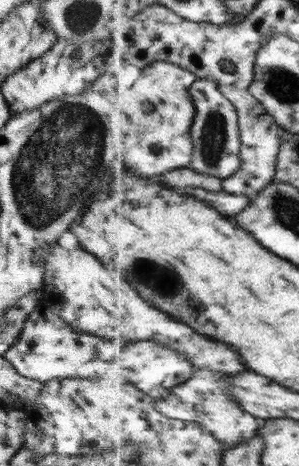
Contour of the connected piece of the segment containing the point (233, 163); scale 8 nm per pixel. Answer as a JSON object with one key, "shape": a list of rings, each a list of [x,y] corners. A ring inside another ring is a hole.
{"shape":[[[197,78],[193,83],[192,97],[197,106],[193,123],[195,152],[190,167],[198,173],[207,173],[223,180],[241,169],[241,129],[236,106],[220,91],[217,81]]]}

